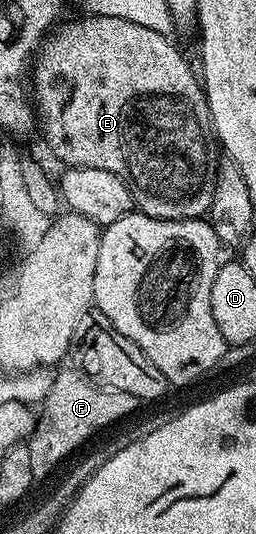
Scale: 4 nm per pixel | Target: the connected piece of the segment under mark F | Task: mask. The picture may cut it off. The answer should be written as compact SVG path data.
M76 368L60 370L54 373L51 392L47 392L45 401L40 403L33 433L27 439L31 452L31 472L37 480L47 477L72 450L79 449L92 434L107 429L112 422L127 417L139 406L139 400L131 396L131 392L107 390L86 378Z

